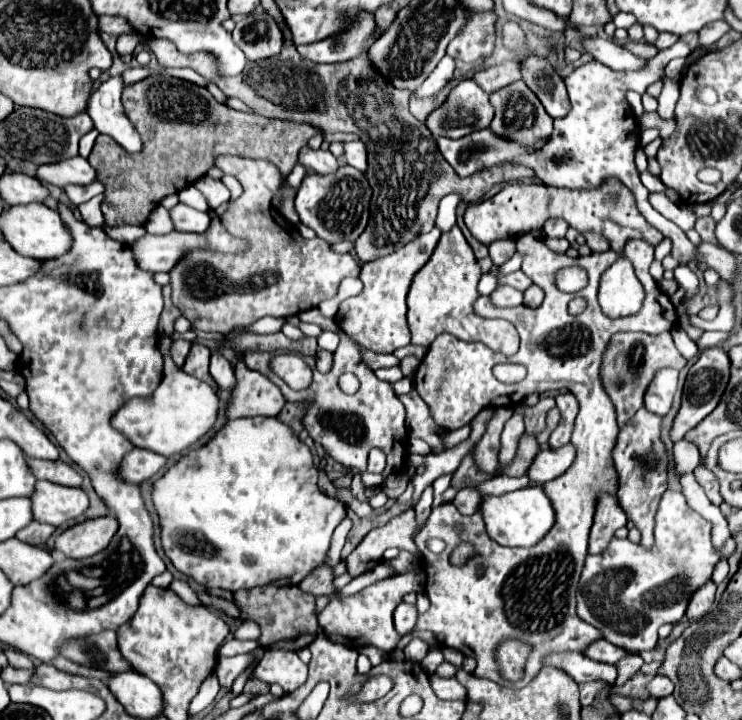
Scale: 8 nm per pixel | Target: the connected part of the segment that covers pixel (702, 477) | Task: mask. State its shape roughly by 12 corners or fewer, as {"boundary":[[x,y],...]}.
{"boundary":[[703,466],[695,468],[697,482],[711,504],[723,502],[719,480]]}

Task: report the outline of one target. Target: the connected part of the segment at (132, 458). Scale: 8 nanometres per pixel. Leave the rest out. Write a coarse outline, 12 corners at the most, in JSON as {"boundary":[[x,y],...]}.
{"boundary":[[133,448],[121,462],[127,482],[153,478],[167,458],[145,448]]}

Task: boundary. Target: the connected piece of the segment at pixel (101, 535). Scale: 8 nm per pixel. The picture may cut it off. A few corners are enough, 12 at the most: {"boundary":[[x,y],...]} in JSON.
{"boundary":[[113,514],[85,520],[57,536],[67,558],[107,548],[119,524]]}

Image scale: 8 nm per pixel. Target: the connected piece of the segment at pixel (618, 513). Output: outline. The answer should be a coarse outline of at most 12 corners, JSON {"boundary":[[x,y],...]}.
{"boundary":[[609,492],[597,498],[589,554],[607,550],[627,516]]}

